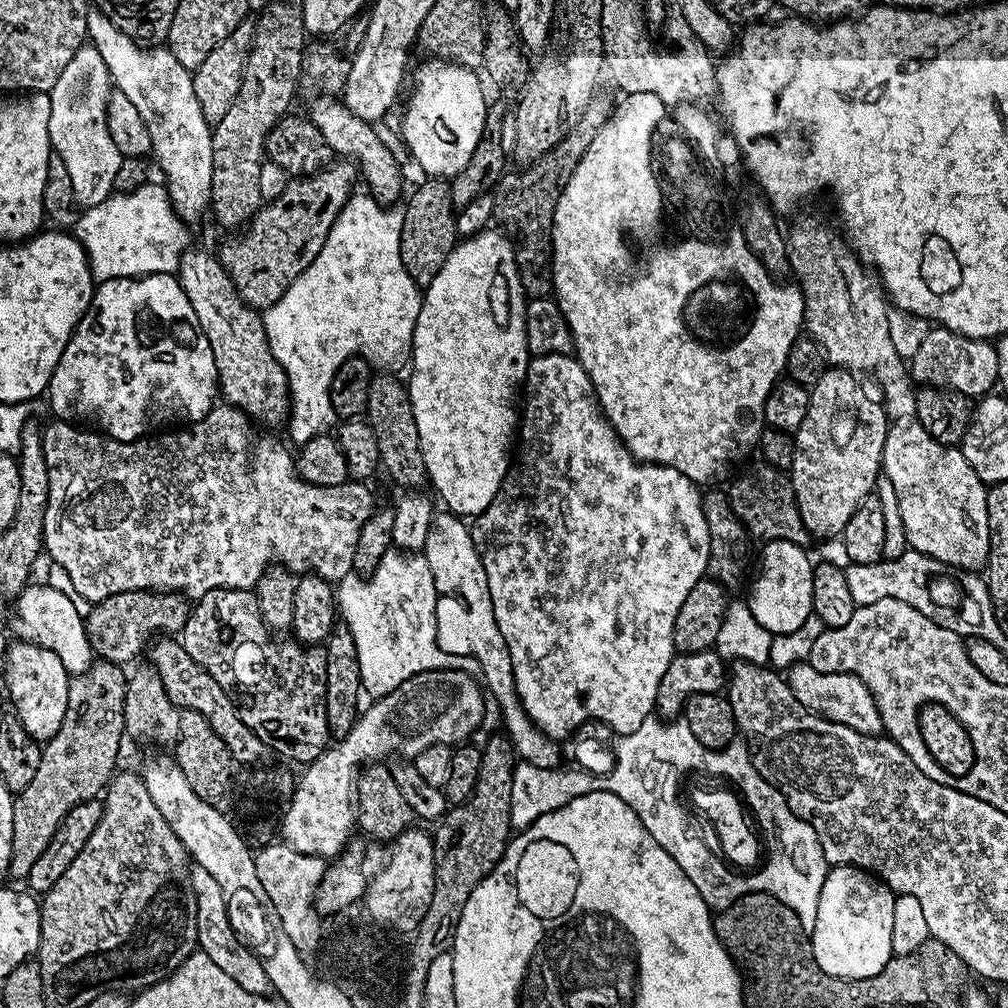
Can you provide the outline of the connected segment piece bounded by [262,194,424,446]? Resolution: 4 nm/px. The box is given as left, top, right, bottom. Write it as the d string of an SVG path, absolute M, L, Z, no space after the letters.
M353 194L348 197L346 203L342 206L342 210L338 214L338 218L334 222L332 229L326 234L326 240L322 246L322 250L318 250L318 258L314 258L314 262L310 262L310 266L306 266L306 270L302 270L302 274L298 274L298 278L294 278L294 282L286 290L286 294L282 294L282 298L278 298L278 302L274 302L274 306L263 309L262 319L264 321L264 333L268 339L270 350L274 354L274 358L282 366L282 370L288 375L288 395L290 397L290 415L286 421L286 429L292 435L293 445L299 446L310 442L310 438L327 433L333 427L334 413L332 403L330 402L330 386L334 382L337 371L341 368L342 362L346 362L351 357L361 356L374 367L377 371L388 374L399 373L409 363L412 348L413 332L416 329L418 314L424 310L423 295L421 289L417 287L413 279L410 278L409 272L402 262L402 254L400 253L400 235L402 234L402 222L404 221L404 208L400 206L385 206L379 200L375 200L371 194Z

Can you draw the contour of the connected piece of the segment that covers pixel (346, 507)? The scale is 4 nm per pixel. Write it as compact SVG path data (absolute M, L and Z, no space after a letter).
M227 402L217 403L208 413L203 416L198 422L188 424L187 426L180 426L177 432L168 432L172 430L164 430L159 434L149 434L138 440L113 440L110 436L105 436L96 430L85 430L83 427L77 426L67 420L53 419L52 425L49 428L43 429L42 435L44 438L44 457L46 458L46 470L50 478L50 490L48 491L48 505L46 506L46 514L44 515L44 538L42 541L43 551L48 560L53 564L62 566L66 573L70 576L70 580L74 584L74 589L78 590L78 594L91 602L98 600L105 600L114 594L122 594L123 592L130 592L132 590L142 590L147 592L149 590L154 592L179 592L188 598L199 598L205 596L210 590L215 588L247 588L249 590L255 589L256 584L264 576L264 572L273 561L279 562L283 567L287 568L293 574L308 574L315 573L315 575L322 577L323 580L329 582L339 582L344 580L354 570L354 554L358 546L358 534L362 530L362 526L369 520L374 511L376 502L368 484L364 482L349 482L347 484L339 484L338 486L314 486L310 482L306 482L296 472L296 462L293 453L287 452L278 441L272 436L264 436L252 448L252 428L249 417L245 416L239 408L233 408Z

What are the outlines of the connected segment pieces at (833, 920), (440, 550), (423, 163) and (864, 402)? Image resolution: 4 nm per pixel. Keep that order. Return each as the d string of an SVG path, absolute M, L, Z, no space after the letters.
M832 866L829 867L828 877L822 882L822 894L818 894L818 918L814 918L814 958L818 962L818 966L822 966L822 970L826 970L826 974L830 974L831 976L837 976L838 978L842 978L843 980L861 980L862 978L870 978L874 974L878 974L878 970L882 970L882 966L886 966L886 962L892 959L892 947L890 946L890 938L888 937L891 933L891 929L894 926L894 902L896 901L896 896L894 895L891 888L888 887L887 884L881 882L875 875L869 874L864 871L862 868L857 868L855 866Z
M441 512L433 517L422 555L427 558L427 565L434 575L434 584L439 595L460 596L465 605L460 615L448 614L437 617L436 641L439 649L452 656L470 656L477 662L483 685L498 704L504 722L505 735L508 737L517 757L525 764L538 769L559 769L564 759L561 743L541 731L525 712L514 682L513 663L510 659L506 638L498 627L494 616L494 606L490 597L490 586L486 577L485 566L473 544L471 529L467 523L453 513Z
M428 58L425 61L416 72L416 85L404 108L400 132L404 135L404 144L408 147L409 154L416 159L417 166L428 172L424 174L432 178L451 178L462 170L462 166L466 166L470 154L474 154L474 146L478 146L478 142L486 134L490 105L484 101L480 80L473 69L439 58Z
M829 367L810 388L810 406L802 426L794 433L794 462L790 477L797 499L798 512L809 537L828 540L831 536L843 537L846 522L850 522L854 510L867 496L873 495L877 480L882 476L884 443L890 427L888 415L879 399L868 397L868 392L859 384L857 377L846 368Z

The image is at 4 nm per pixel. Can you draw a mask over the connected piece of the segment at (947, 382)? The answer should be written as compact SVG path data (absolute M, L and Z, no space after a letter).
M932 326L928 333L920 340L912 360L910 356L910 375L917 385L941 390L961 392L969 398L983 398L997 387L998 378L998 354L995 343L987 340L975 340L969 336L963 336L957 332L951 332L943 326Z

